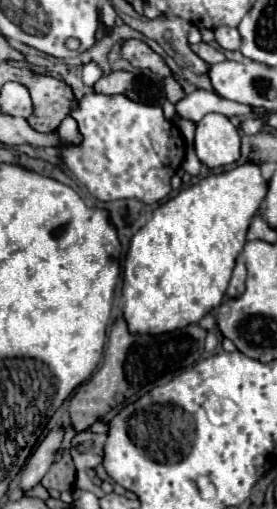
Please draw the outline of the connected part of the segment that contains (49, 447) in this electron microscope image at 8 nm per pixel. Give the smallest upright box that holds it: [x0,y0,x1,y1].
[20,428,62,492]

